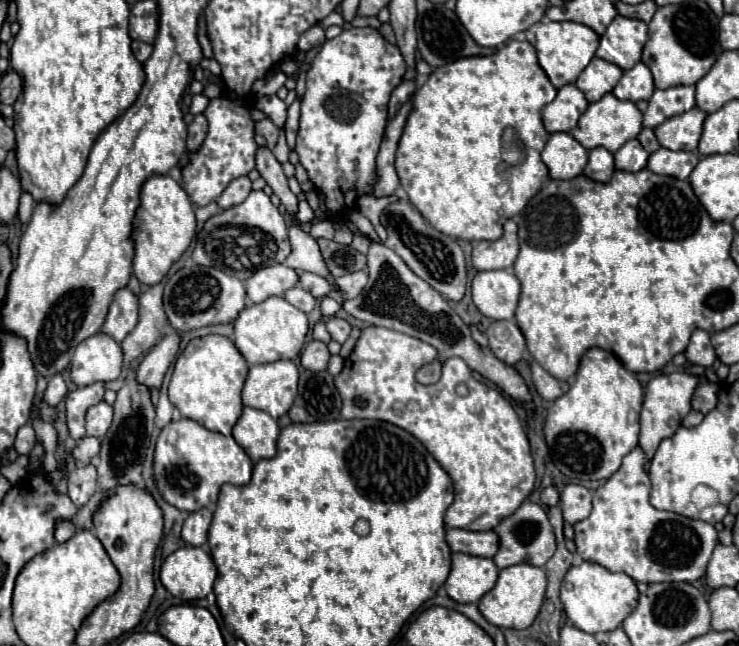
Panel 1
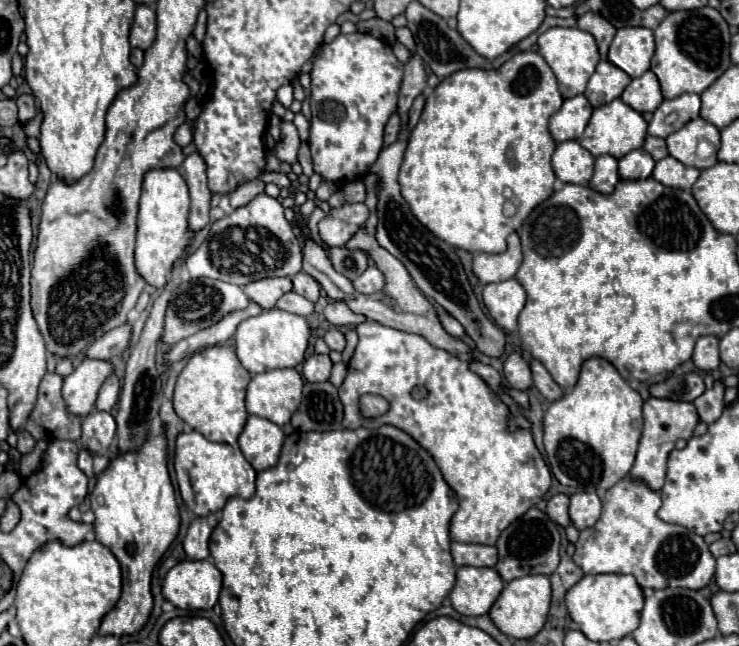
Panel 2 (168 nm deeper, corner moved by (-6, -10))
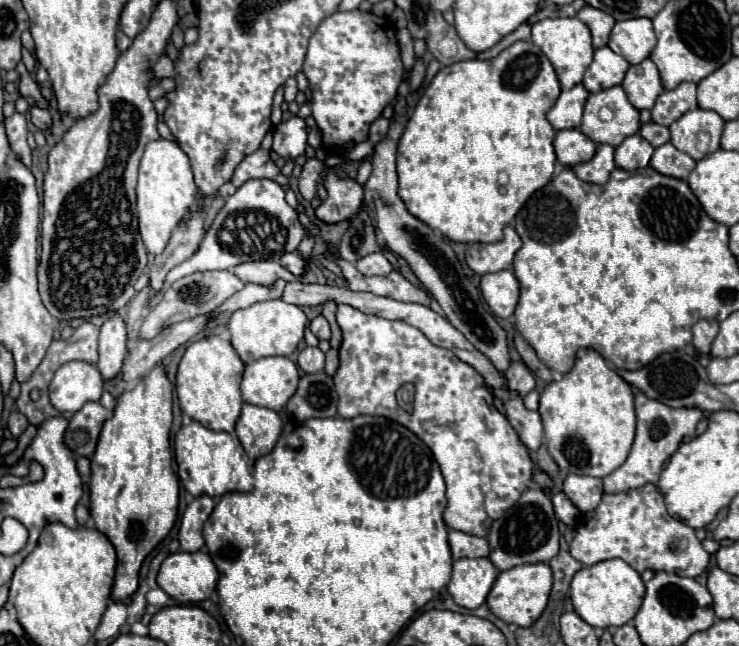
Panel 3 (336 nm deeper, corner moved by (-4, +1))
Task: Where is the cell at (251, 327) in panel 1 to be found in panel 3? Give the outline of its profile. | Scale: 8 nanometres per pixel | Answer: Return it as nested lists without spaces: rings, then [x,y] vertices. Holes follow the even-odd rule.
[[[282,299],[262,301],[246,309],[238,309],[236,313],[232,313],[228,321],[228,329],[232,335],[232,347],[236,349],[236,353],[240,355],[244,363],[252,363],[256,359],[270,357],[270,355],[290,357],[298,349],[298,343],[304,337],[306,325],[308,325],[308,317],[304,315],[304,311],[298,305],[286,303]]]

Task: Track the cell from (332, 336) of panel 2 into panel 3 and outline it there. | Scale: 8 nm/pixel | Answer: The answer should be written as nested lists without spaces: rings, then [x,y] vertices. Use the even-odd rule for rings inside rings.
[[[318,315],[318,317],[310,323],[310,329],[312,329],[312,333],[314,333],[318,339],[330,339],[330,335],[332,335],[330,325],[328,325],[326,317],[322,317],[322,315]]]

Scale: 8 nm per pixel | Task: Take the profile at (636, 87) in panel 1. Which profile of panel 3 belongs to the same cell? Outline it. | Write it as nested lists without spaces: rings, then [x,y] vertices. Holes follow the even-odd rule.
[[[644,59],[638,65],[632,65],[622,81],[622,89],[628,95],[628,101],[636,109],[652,109],[658,95],[664,91],[656,65],[650,59]]]

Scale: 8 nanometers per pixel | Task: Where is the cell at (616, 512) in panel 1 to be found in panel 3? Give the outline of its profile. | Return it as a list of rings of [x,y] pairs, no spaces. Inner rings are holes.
[[[652,483],[624,493],[604,493],[600,505],[582,515],[570,543],[570,555],[582,565],[594,565],[618,557],[638,573],[652,569],[656,573],[668,571],[680,577],[698,577],[710,563],[710,555],[696,539],[694,529],[668,515],[662,493]]]

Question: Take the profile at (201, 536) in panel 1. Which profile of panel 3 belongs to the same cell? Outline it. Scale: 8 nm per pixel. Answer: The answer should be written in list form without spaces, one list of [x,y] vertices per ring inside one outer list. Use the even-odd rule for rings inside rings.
[[[206,495],[196,497],[188,509],[182,515],[182,523],[180,523],[180,545],[184,551],[200,551],[204,549],[204,537],[202,537],[202,525],[204,521],[210,517],[214,509],[214,501]]]

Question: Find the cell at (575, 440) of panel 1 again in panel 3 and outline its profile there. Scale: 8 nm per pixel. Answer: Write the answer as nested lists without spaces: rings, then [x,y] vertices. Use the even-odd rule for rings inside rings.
[[[580,349],[574,367],[556,383],[548,383],[544,393],[540,395],[538,409],[544,425],[544,437],[550,455],[558,463],[558,467],[566,473],[574,475],[590,475],[590,477],[606,477],[616,471],[628,457],[634,429],[636,429],[636,413],[634,413],[634,393],[632,387],[622,381],[622,377],[610,369],[604,357],[594,349]]]

